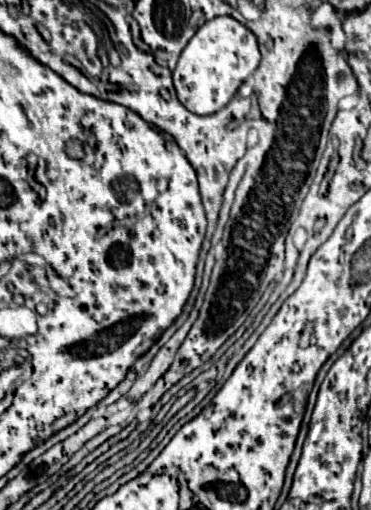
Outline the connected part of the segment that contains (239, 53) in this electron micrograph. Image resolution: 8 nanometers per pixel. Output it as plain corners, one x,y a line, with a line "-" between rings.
218,16
198,28
194,38
182,50
172,72
174,88
180,102
202,116
222,110
236,94
238,86
254,74
260,64
260,52
254,34
230,16

